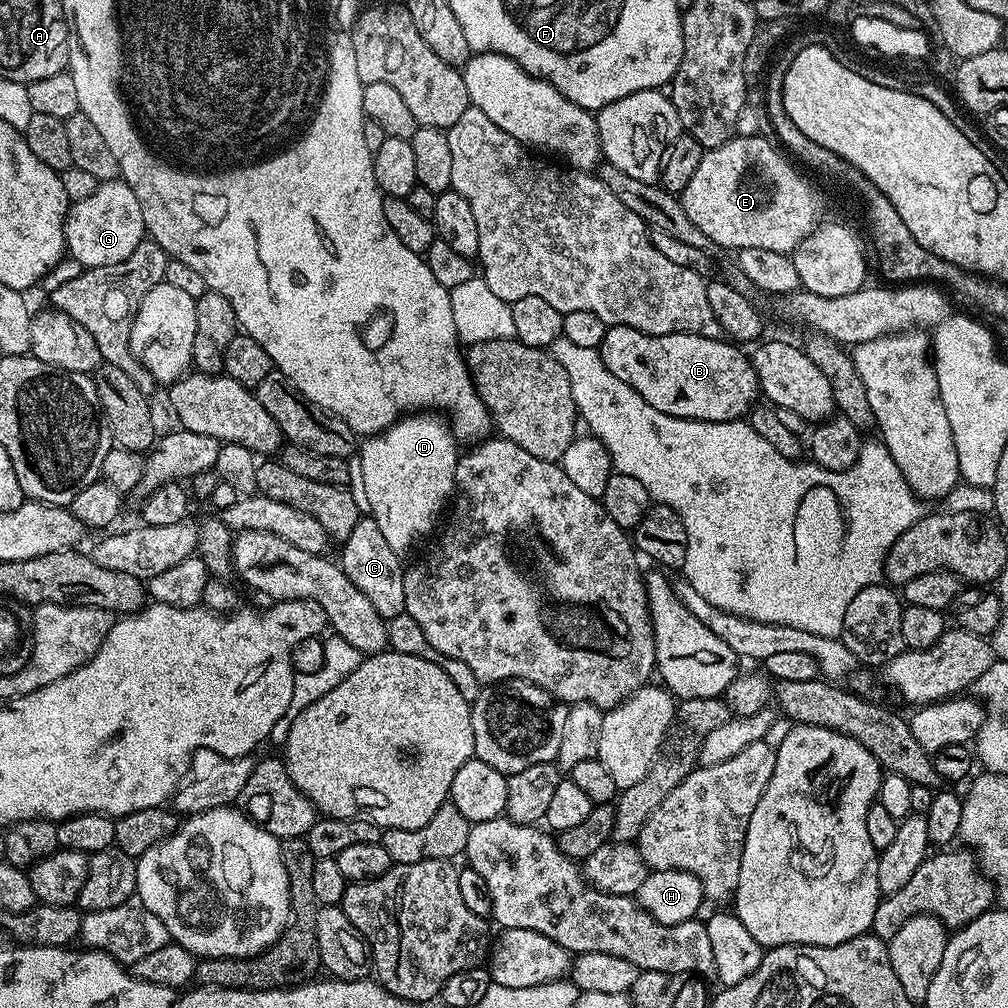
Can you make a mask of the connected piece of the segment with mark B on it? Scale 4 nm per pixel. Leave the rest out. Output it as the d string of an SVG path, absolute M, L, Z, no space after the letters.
M614 324L598 351L606 370L642 394L654 410L683 420L726 422L747 417L760 392L751 359L736 348L724 338L715 340L689 332L651 336L625 324Z

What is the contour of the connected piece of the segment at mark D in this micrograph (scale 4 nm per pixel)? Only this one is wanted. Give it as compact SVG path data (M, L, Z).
M415 412L406 414L395 423L391 425L385 432L380 432L376 436L367 437L360 446L358 457L360 456L360 478L362 480L362 490L364 498L371 510L371 519L375 520L378 524L378 530L385 536L386 542L389 543L390 548L395 552L405 553L406 549L414 545L420 538L430 533L435 526L442 510L447 509L453 494L455 493L456 484L456 468L457 462L460 457L460 449L458 450L456 443L458 443L455 432L452 430L451 425L441 416L434 412Z

